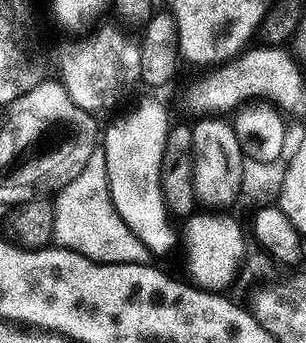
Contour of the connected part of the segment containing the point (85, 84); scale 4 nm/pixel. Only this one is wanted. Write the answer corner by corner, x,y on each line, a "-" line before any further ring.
101,26
81,43
76,43
60,59
58,79
64,83
70,98
82,109
99,113
112,107
135,83
141,82
140,77
140,44
134,38
127,39
121,28

